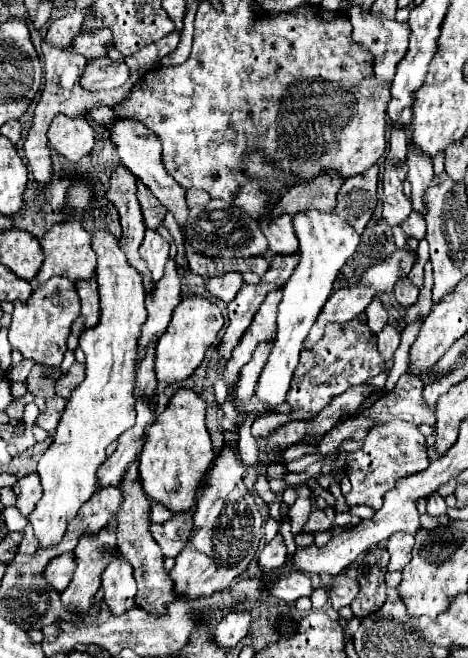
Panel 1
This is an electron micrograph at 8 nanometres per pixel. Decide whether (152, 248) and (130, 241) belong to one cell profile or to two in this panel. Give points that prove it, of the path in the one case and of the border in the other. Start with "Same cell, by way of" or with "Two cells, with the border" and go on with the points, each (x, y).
Two cells, with the border (148, 228), (143, 239), (143, 244), (141, 245), (139, 251), (140, 256), (146, 263), (146, 268), (150, 271), (150, 278), (152, 284), (154, 284)

